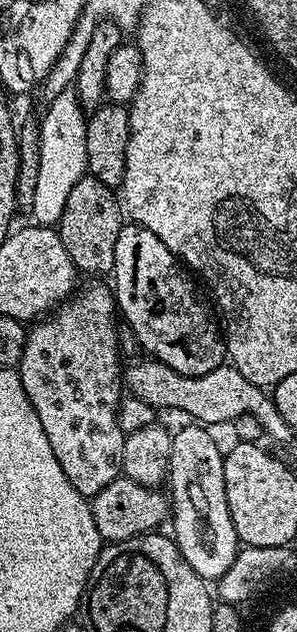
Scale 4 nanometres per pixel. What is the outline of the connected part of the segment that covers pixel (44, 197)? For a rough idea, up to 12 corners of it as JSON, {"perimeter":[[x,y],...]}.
{"perimeter":[[66,89],[39,119],[30,214],[55,227],[86,164],[86,111]]}

